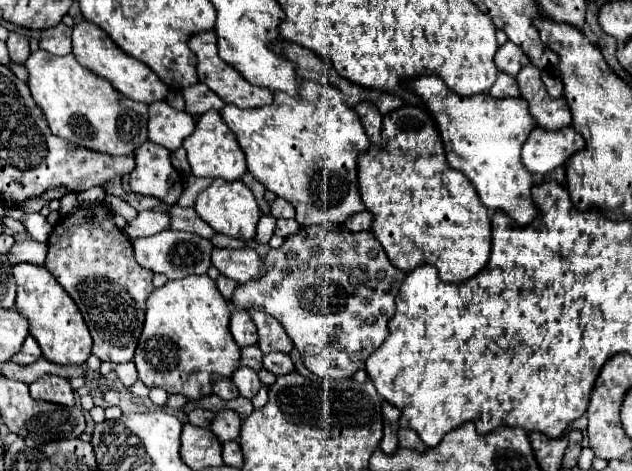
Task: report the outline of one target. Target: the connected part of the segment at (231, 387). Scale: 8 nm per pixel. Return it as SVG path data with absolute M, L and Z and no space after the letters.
M215 376L213 378L213 394L219 396L221 400L231 400L231 398L239 396L239 390L235 390L235 384L229 378Z

